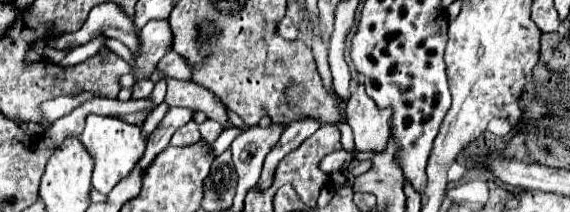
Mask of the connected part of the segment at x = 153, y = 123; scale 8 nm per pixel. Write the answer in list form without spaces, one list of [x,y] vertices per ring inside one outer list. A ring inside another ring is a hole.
[[[164,102],[164,104],[160,104],[150,116],[148,116],[148,124],[142,128],[142,136],[144,136],[144,140],[158,128],[158,124],[160,124],[160,120],[164,118],[164,112],[168,110],[168,104]]]

